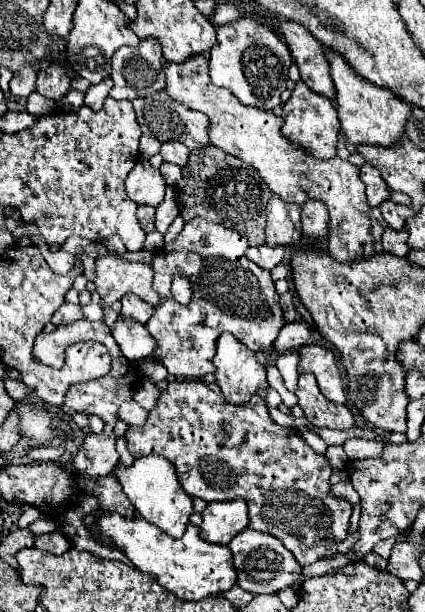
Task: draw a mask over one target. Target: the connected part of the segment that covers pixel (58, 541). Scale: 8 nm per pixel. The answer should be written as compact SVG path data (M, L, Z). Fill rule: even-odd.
M54 531L54 533L36 535L34 537L34 547L44 549L44 551L48 551L52 555L62 555L62 553L66 553L70 549L70 541L62 533Z

